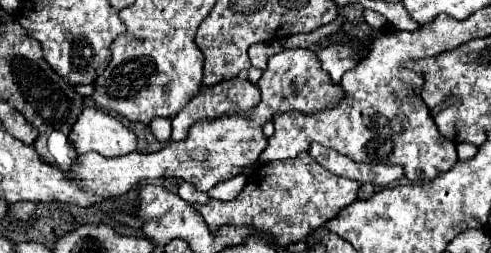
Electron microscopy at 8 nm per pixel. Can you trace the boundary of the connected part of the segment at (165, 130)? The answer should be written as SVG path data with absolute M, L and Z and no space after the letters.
M155 118L149 122L149 128L153 132L153 136L159 142L167 142L171 140L171 120L169 118Z

